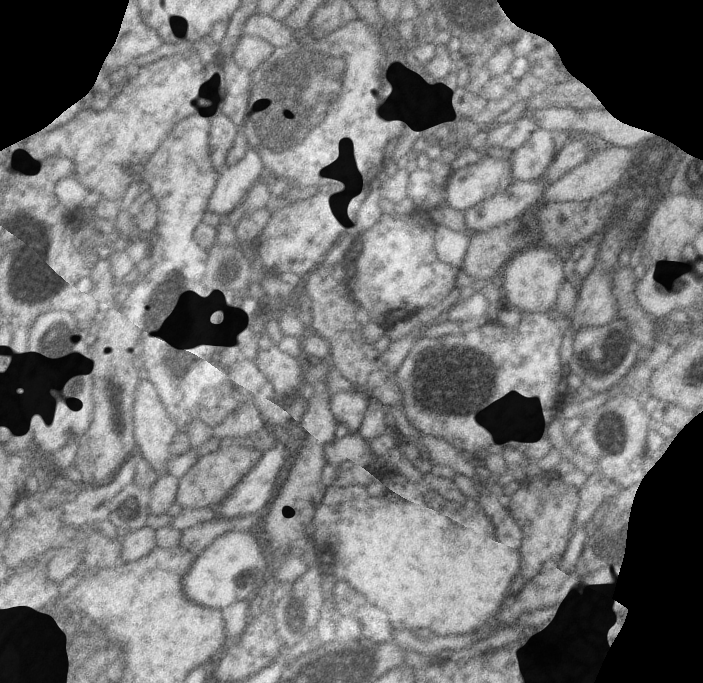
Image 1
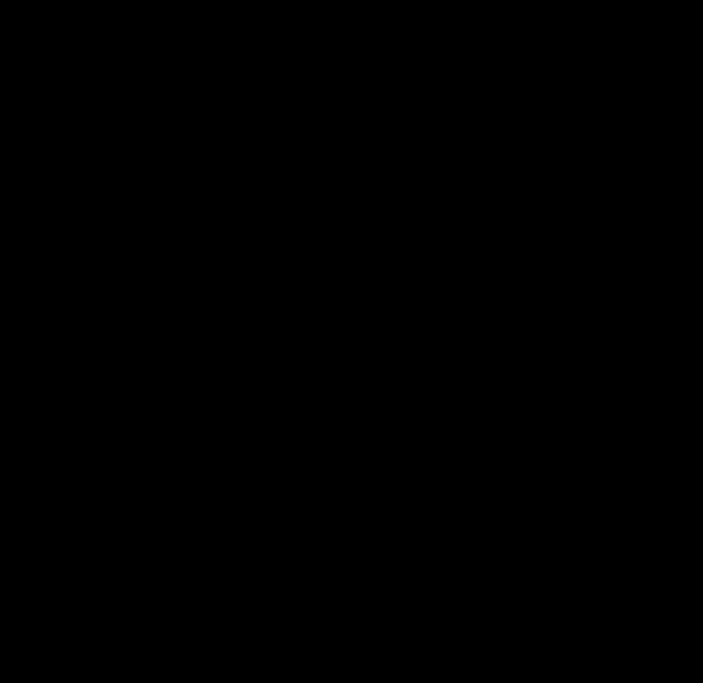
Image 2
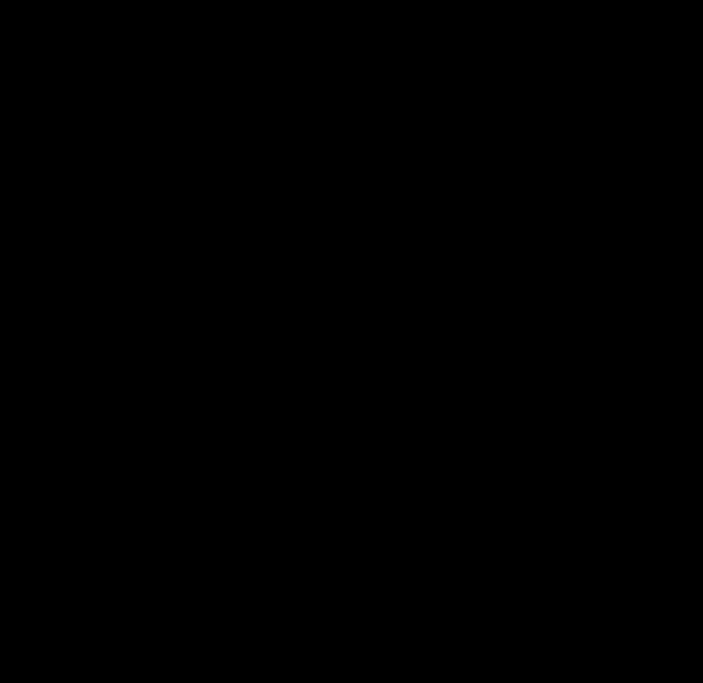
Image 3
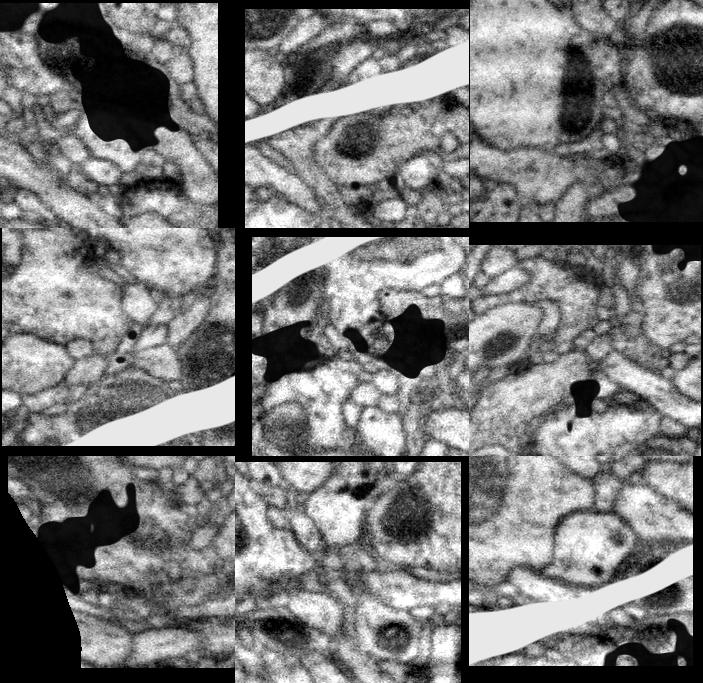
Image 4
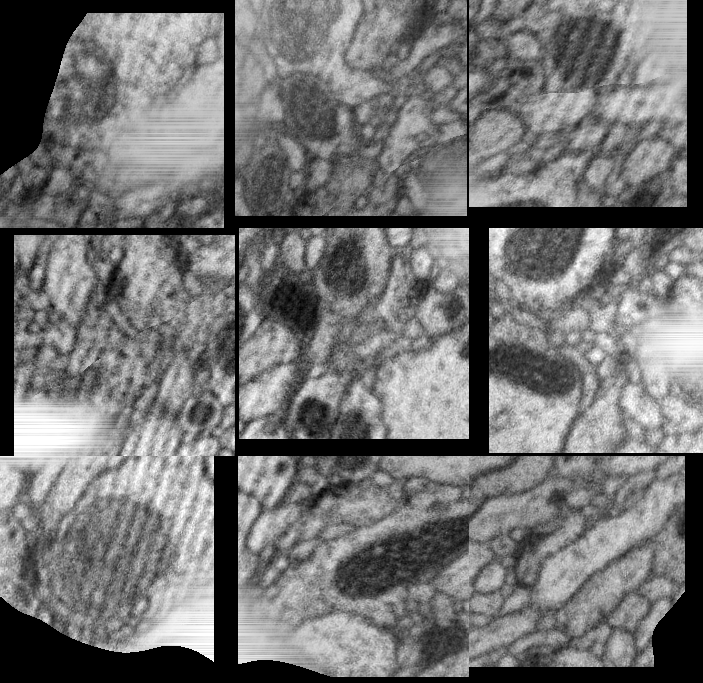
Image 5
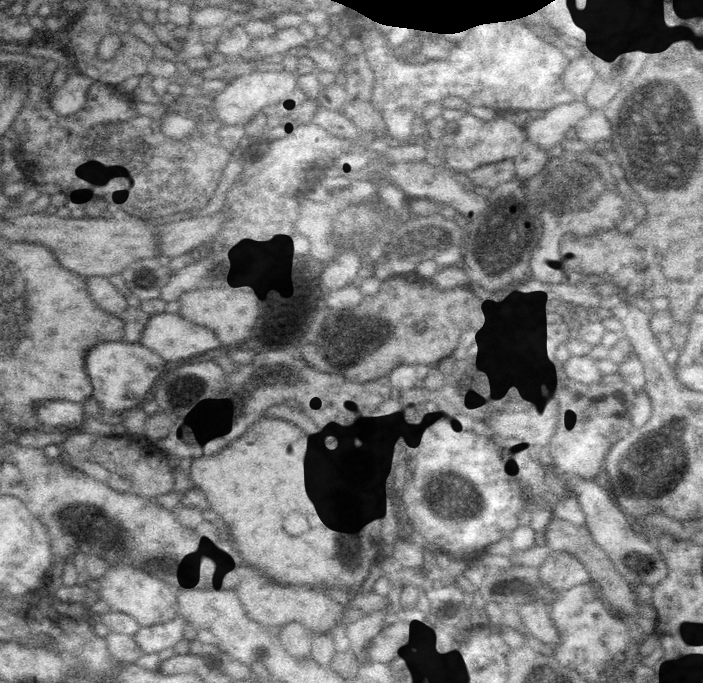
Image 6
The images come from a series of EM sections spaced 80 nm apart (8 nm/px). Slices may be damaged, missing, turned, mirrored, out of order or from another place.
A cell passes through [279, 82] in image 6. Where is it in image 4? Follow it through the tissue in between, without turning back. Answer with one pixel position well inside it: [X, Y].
[497, 338]

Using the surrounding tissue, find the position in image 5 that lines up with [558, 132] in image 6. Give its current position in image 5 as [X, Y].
[247, 0]

